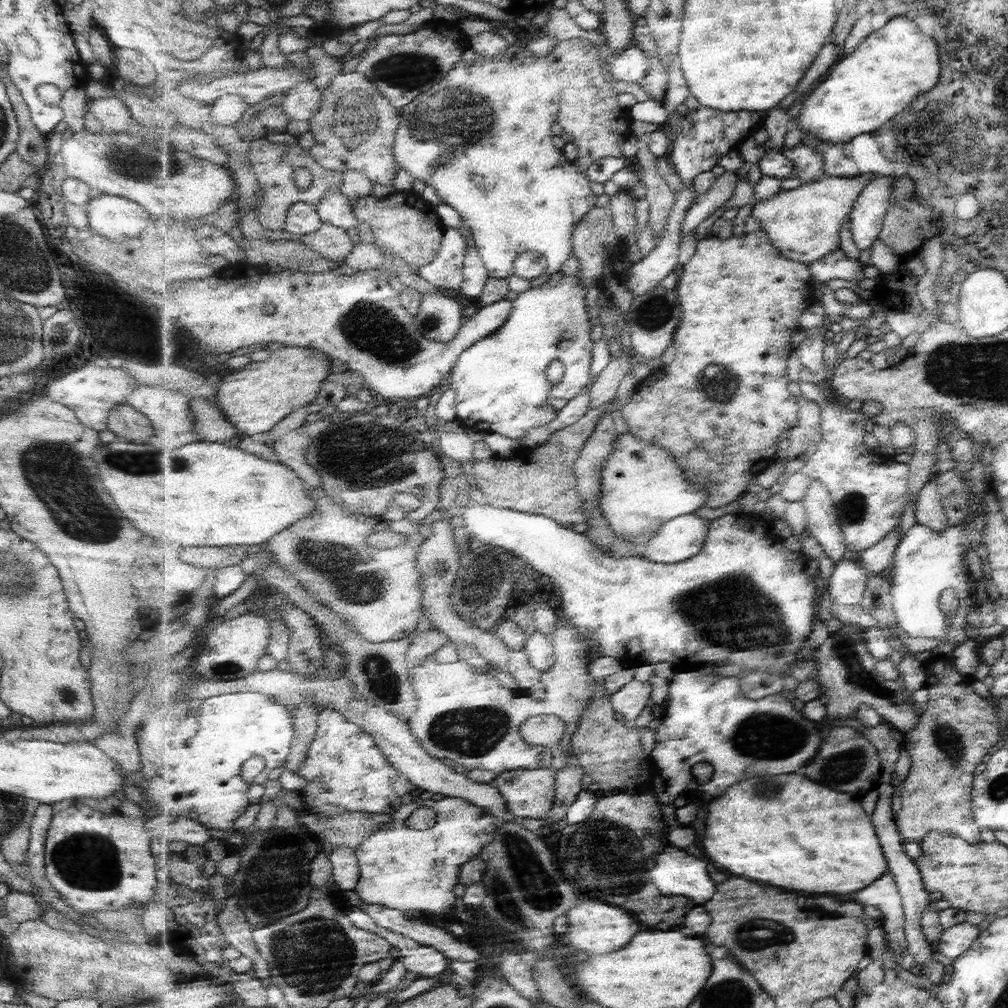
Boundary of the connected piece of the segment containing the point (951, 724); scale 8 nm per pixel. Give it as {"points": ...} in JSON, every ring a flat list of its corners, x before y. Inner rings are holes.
{"points":[[961,684,961,694,933,694,919,724,902,737,911,769,903,780,901,809,895,814,905,841,922,843,929,832,952,832,971,844,981,842,980,826,973,820,972,791,977,768,1001,744,999,708,994,699,979,696,973,686]]}

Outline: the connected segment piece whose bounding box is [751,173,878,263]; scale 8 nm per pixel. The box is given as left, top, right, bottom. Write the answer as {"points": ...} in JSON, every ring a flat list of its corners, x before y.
{"points":[[863,173,853,178,823,176,795,189,785,189,769,200,759,200,751,216,759,219,761,228,768,232,783,256,800,263,817,262,839,248,843,224,850,218,860,194,876,176,877,173]]}

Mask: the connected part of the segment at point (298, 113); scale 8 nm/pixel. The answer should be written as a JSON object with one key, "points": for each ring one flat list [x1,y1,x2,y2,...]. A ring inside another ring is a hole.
{"points":[[301,82,297,86,283,92,285,98,281,106,291,121,308,120,313,118,319,108,322,108,322,93,316,82]]}

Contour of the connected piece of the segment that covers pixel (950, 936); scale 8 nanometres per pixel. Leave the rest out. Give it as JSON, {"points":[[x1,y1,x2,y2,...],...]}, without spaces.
{"points":[[959,924,943,930,939,952,950,959,958,959,981,937,981,930,973,924]]}

